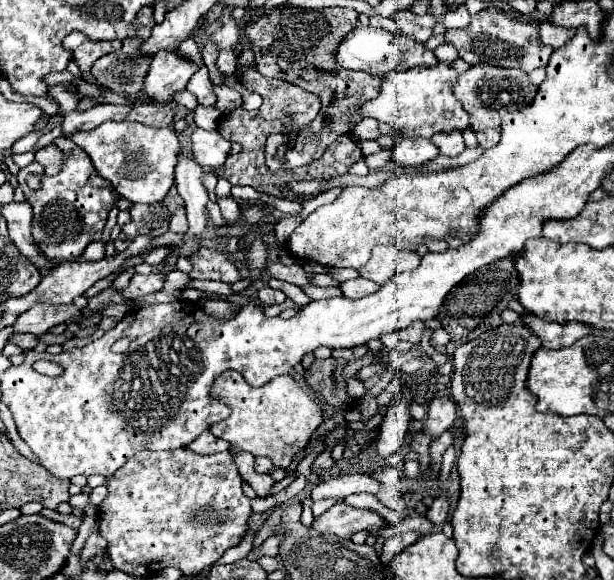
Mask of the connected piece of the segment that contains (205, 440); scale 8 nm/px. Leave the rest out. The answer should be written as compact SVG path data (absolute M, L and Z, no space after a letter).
M204 431L196 441L192 441L188 445L194 453L200 453L200 455L208 455L208 453L218 453L218 451L228 451L230 449L230 443L214 437L210 431Z

